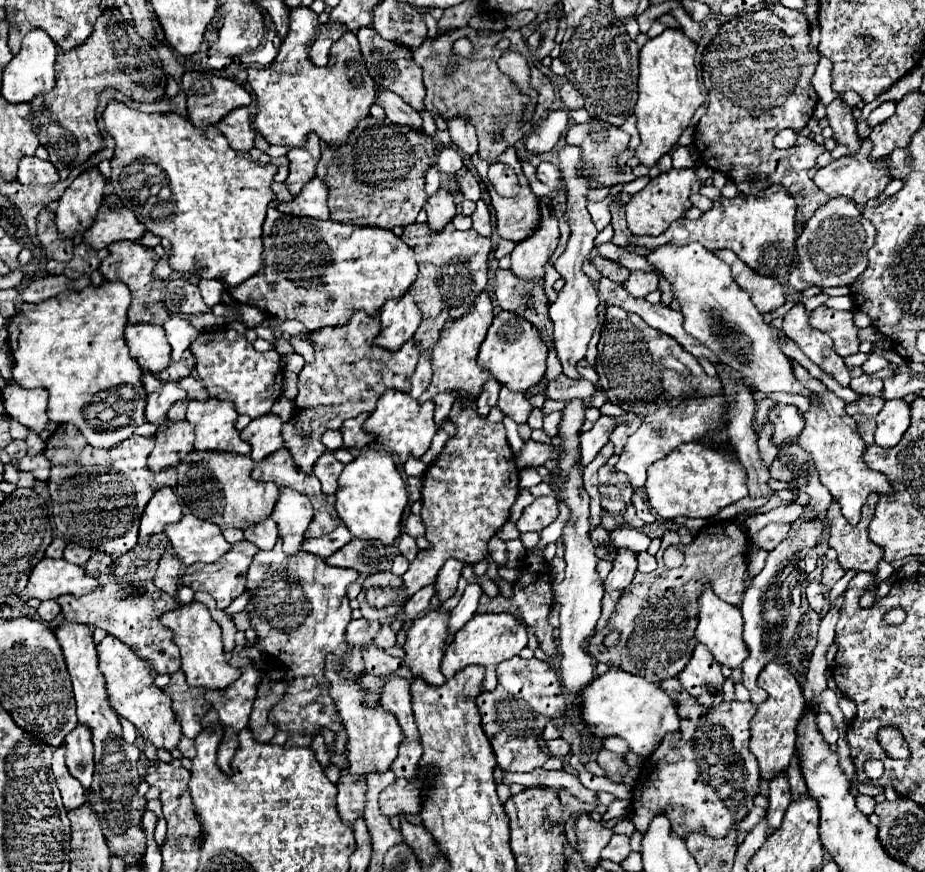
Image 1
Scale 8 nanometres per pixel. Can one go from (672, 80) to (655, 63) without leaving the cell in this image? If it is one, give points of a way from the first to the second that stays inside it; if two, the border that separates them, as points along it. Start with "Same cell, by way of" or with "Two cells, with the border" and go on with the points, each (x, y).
Same cell, by way of (667, 67)

